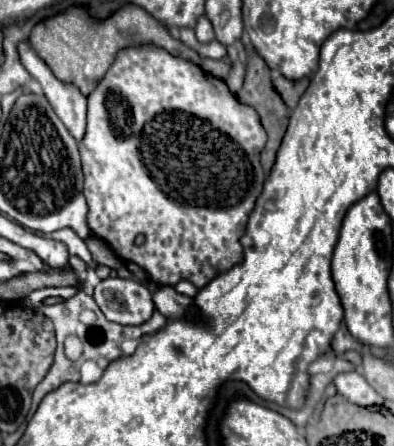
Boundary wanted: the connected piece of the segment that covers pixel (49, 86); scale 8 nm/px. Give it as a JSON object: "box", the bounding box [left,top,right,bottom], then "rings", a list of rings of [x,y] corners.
{"box":[17,42,87,140],"rings":[[[19,42],[17,50],[19,50],[21,64],[41,84],[57,116],[63,120],[63,124],[69,128],[75,140],[81,140],[81,136],[85,134],[87,96],[83,96],[75,84],[59,80],[45,64],[45,60],[37,56],[37,52],[31,48],[29,42]]]}

